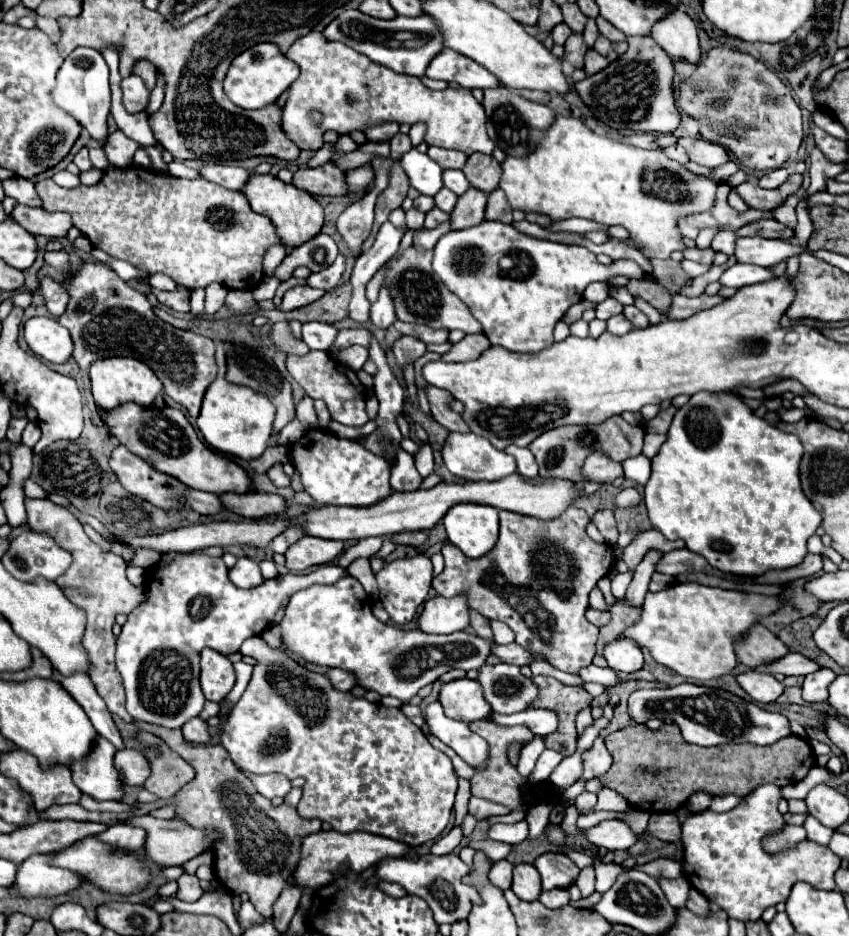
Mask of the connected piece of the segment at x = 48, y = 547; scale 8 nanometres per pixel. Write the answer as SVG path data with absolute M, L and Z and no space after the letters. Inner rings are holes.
M26 530L14 538L2 558L4 568L20 580L34 580L38 576L56 580L60 574L64 574L70 562L72 556L66 550L60 550L52 538L32 530Z

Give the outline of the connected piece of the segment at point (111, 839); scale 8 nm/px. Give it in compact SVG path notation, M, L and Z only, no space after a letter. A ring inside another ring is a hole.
M116 824L110 826L106 832L102 832L98 836L102 842L108 842L120 850L142 850L144 846L144 838L146 838L146 830L138 828L138 826L130 826L130 824Z

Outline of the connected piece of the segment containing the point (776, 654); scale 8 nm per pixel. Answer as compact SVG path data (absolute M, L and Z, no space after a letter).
M756 624L752 632L748 632L740 644L736 644L736 654L744 670L754 670L758 666L772 664L782 656L790 654L790 648L768 628Z

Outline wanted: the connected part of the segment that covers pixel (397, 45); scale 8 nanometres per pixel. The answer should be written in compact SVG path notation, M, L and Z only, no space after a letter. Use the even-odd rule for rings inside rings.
M346 10L338 18L334 18L322 34L332 42L352 46L356 52L368 56L380 66L408 76L424 76L428 62L444 48L442 34L436 30L432 18L426 18L426 14L418 18L396 16L392 20L376 20L368 14L362 14L360 10Z

